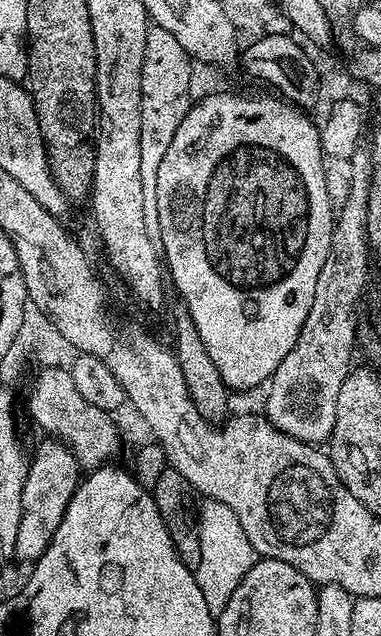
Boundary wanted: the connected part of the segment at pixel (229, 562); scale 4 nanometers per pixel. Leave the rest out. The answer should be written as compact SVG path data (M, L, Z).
M204 499L198 507L198 518L202 561L198 561L194 574L198 581L198 589L202 589L202 597L206 600L210 613L219 617L222 609L226 609L226 605L230 602L230 597L234 597L234 589L242 585L242 577L250 573L258 556L254 545L250 545L250 537L246 537L246 532L238 522L238 517L234 517L234 512L226 505L222 505L222 501Z

